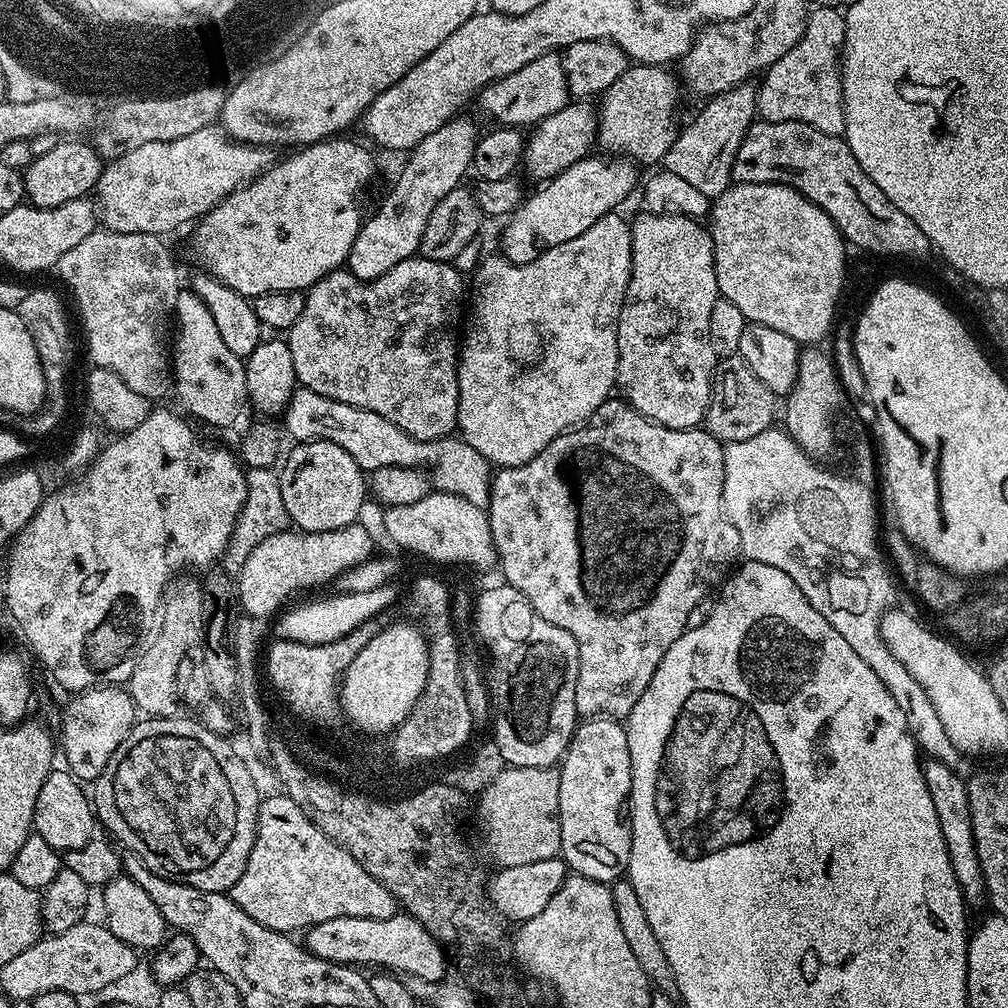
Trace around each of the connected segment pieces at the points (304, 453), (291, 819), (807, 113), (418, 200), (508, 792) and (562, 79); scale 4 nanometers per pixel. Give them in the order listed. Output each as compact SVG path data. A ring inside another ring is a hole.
M306 440L297 443L283 457L284 469L279 469L283 505L289 521L301 532L325 532L326 530L342 530L342 526L350 526L361 519L360 511L364 508L364 492L366 496L366 472L342 450L342 446L334 446L334 442L325 440Z
M285 794L261 799L260 809L256 811L256 837L242 878L230 889L230 895L254 922L281 934L295 933L295 928L307 930L318 922L330 922L330 918L390 918L398 912L397 900L390 890L371 877L346 850L326 838Z
M813 7L808 14L808 20L804 23L802 38L778 62L774 62L763 73L759 81L756 93L756 110L759 119L770 122L806 122L822 134L831 136L844 135L844 91L840 81L840 61L844 50L844 35L846 34L846 22L844 12L839 8Z
M460 114L447 120L442 126L438 126L438 130L434 130L434 134L426 134L426 138L422 138L422 142L418 142L418 146L410 149L406 156L408 161L405 162L400 177L393 182L388 197L377 206L376 213L369 220L367 217L361 223L358 234L354 238L354 246L350 246L350 254L346 261L347 271L354 273L360 280L382 278L382 274L386 274L386 270L394 270L394 266L398 266L398 262L408 260L419 253L422 234L426 230L426 222L429 220L434 206L438 206L438 202L442 202L442 198L446 198L446 194L450 194L450 190L454 190L463 181L460 179L473 167L472 159L477 139L478 131L476 132L475 122L467 120L464 114Z
M505 766L479 793L474 816L480 819L484 852L500 868L523 866L560 856L560 811L558 810L559 767Z
M547 52L534 58L534 62L526 62L522 70L514 70L514 74L506 74L506 78L488 84L478 97L481 110L500 126L535 126L550 118L550 114L558 114L569 102L564 62L556 52Z

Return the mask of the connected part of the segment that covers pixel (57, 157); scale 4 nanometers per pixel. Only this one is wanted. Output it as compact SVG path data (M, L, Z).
M64 138L54 150L47 154L35 157L23 173L24 189L33 208L57 208L62 202L85 199L95 189L96 183L100 181L100 175L104 173L105 161L97 154L91 143L83 144L80 138Z

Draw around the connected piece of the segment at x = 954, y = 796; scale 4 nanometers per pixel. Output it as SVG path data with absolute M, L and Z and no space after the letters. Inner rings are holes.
M925 759L922 767L926 790L930 790L930 798L934 798L934 810L938 813L938 826L942 826L942 838L946 842L946 850L954 866L954 878L958 878L958 886L964 891L965 905L969 909L976 908L980 903L982 905L985 903L986 893L982 862L978 862L978 850L970 822L970 798L965 777L963 775L960 777L951 763L940 759Z

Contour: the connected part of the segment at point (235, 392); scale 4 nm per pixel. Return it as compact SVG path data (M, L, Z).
M191 290L180 291L176 299L170 371L174 377L174 396L176 392L180 399L179 407L193 421L201 420L212 428L228 428L243 414L244 404L246 408L249 403L244 360L222 342L222 334L218 334L218 326L210 310L206 310L206 302Z

